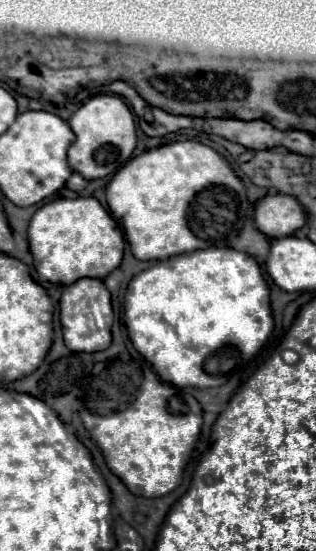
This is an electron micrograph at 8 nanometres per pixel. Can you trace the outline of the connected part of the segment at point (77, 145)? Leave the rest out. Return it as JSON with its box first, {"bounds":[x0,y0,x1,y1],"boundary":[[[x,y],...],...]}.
{"bounds":[67,95,137,179],"boundary":[[[97,95],[89,99],[71,115],[69,127],[75,133],[75,143],[71,143],[67,151],[67,161],[69,167],[85,179],[99,179],[119,171],[131,157],[137,143],[133,115],[117,95]]]}

